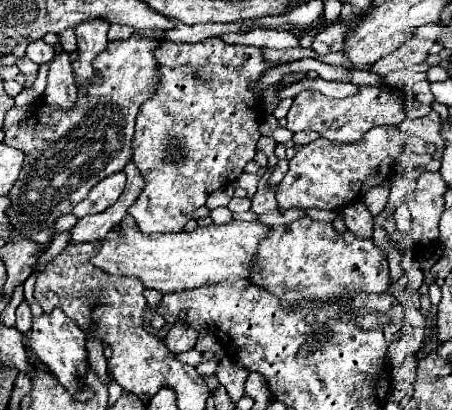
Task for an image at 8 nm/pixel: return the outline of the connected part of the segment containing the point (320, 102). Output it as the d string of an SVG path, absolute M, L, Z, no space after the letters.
M358 86L356 96L334 99L317 91L304 91L298 94L288 112L288 130L316 130L322 138L334 142L356 142L368 130L380 124L398 126L406 118L406 100L396 90L386 90L384 86Z

